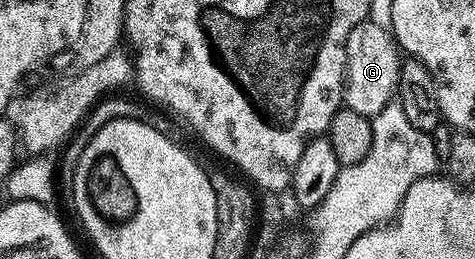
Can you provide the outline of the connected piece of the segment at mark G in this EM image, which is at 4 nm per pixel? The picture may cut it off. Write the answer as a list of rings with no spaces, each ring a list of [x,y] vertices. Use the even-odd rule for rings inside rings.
[[[370,21],[358,23],[349,33],[349,41],[345,45],[345,61],[347,73],[343,76],[343,103],[353,113],[373,117],[385,109],[397,95],[399,90],[399,65],[401,48],[388,28]]]

